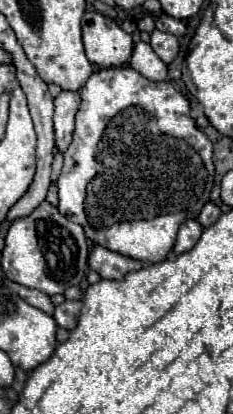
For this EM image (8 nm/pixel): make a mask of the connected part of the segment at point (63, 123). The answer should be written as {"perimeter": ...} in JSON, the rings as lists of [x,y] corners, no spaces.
{"perimeter":[[[61,90],[61,94],[55,98],[55,144],[61,152],[67,150],[67,146],[71,144],[71,136],[73,136],[73,122],[75,122],[75,114],[79,110],[81,104],[81,94],[79,92],[71,92],[71,90]]]}

